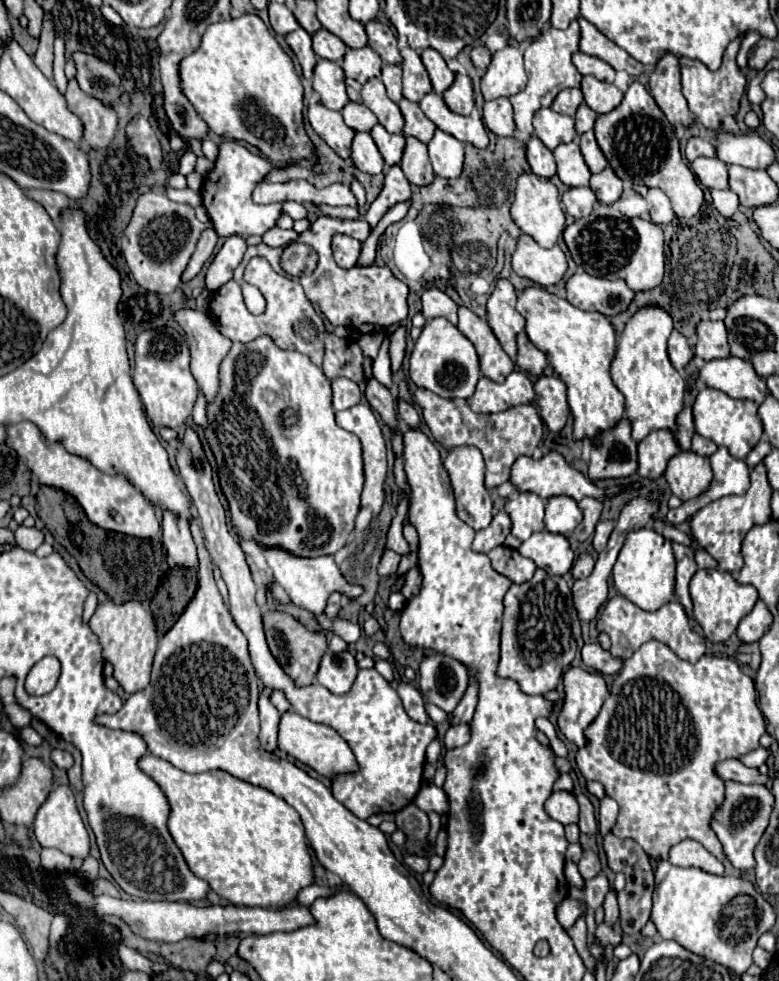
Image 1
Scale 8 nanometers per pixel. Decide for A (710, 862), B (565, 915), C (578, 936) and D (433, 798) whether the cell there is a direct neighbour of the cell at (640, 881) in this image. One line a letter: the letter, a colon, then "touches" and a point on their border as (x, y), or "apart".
A: apart
B: apart
C: apart
D: apart

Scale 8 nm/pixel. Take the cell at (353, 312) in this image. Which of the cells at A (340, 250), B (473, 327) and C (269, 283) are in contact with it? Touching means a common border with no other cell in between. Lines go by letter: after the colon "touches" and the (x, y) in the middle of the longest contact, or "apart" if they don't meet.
A: touches (332, 250)
B: apart
C: touches (308, 298)

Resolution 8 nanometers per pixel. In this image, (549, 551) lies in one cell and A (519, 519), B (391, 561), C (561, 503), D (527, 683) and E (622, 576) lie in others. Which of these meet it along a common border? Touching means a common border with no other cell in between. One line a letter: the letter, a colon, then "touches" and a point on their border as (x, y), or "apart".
A: touches (531, 534)
B: apart
C: touches (556, 532)
D: touches (547, 572)
E: apart

